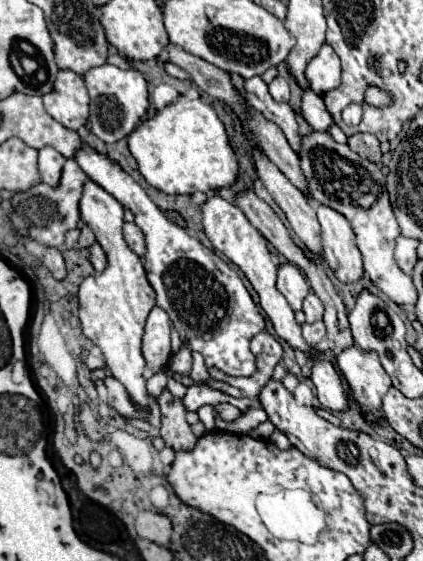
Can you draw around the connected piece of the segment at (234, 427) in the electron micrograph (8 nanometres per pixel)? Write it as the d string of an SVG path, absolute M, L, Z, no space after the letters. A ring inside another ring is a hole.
M252 408L248 412L244 412L238 420L234 422L224 422L220 418L216 418L216 428L222 432L234 432L234 434L250 434L254 428L268 420L268 416L263 409Z

